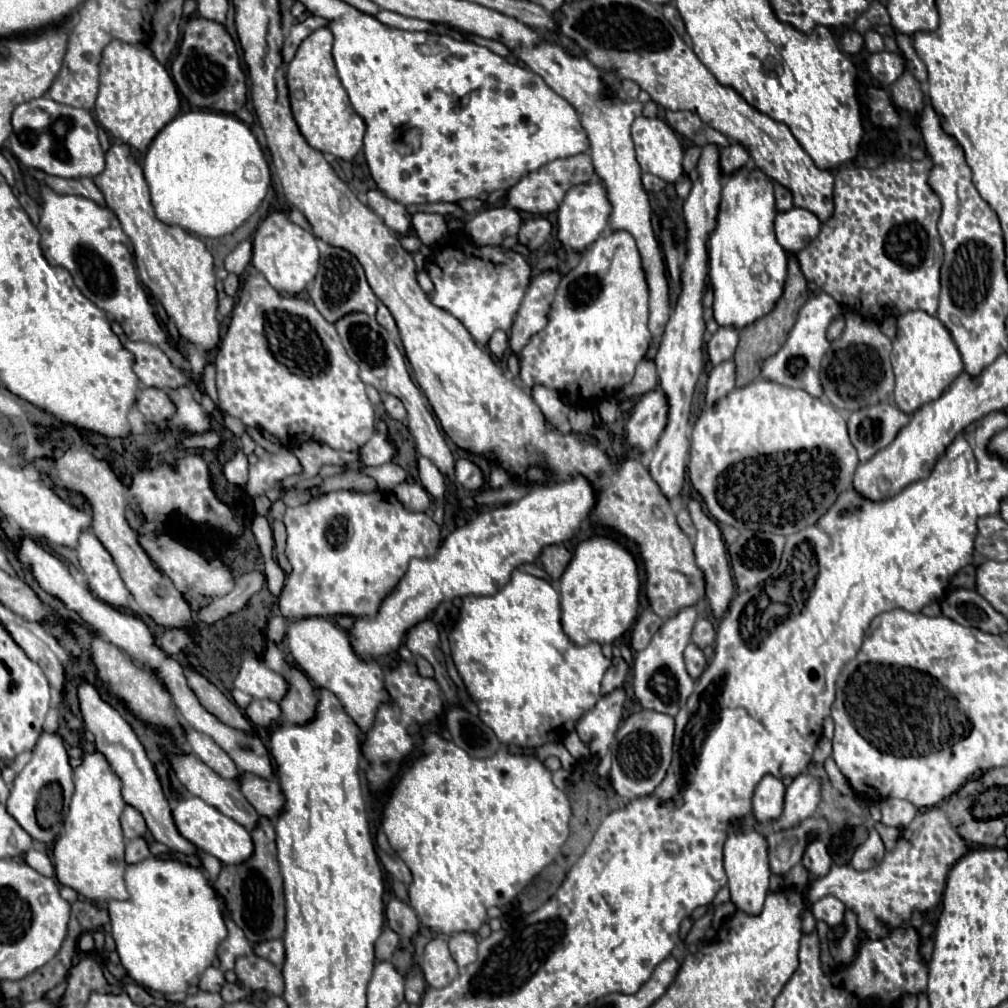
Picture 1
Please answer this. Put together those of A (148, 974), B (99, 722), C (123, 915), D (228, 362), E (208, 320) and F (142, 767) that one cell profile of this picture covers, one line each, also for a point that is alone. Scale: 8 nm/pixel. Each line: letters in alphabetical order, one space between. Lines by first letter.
A C
B F
D
E

